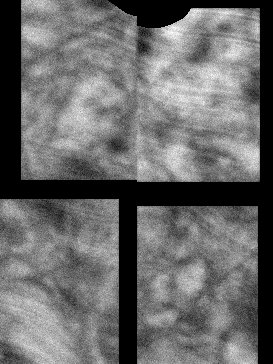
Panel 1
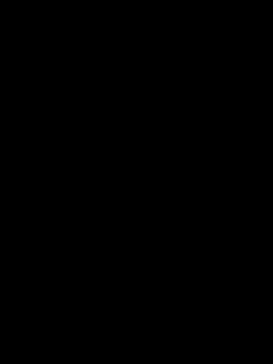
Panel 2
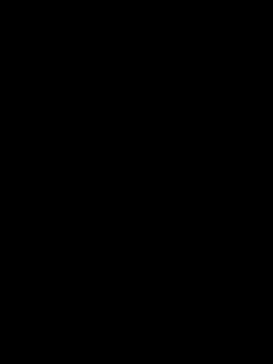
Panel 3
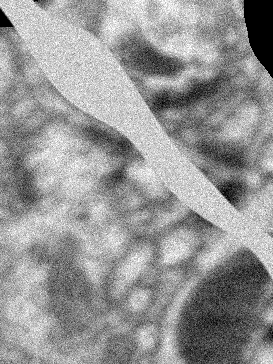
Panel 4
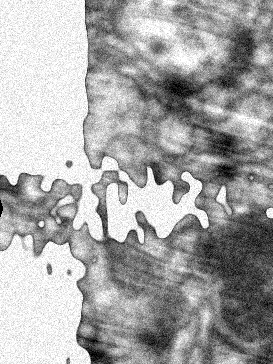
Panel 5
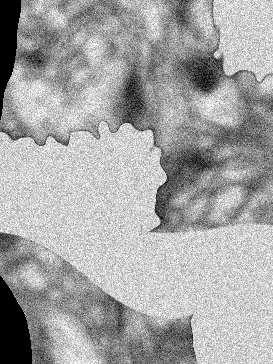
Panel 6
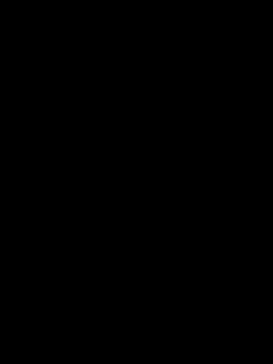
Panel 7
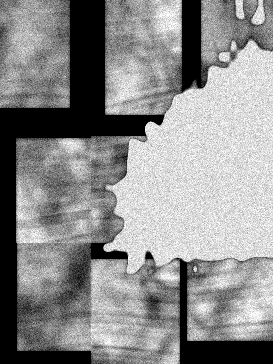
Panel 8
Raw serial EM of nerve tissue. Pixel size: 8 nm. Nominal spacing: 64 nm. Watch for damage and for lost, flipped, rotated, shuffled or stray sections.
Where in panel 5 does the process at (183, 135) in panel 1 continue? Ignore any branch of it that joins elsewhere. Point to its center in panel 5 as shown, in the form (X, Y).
(174, 134)

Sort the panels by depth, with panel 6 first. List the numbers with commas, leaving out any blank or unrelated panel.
6, 1, 8, 5, 4

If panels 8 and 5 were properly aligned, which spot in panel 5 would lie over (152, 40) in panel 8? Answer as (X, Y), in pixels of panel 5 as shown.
(136, 56)

